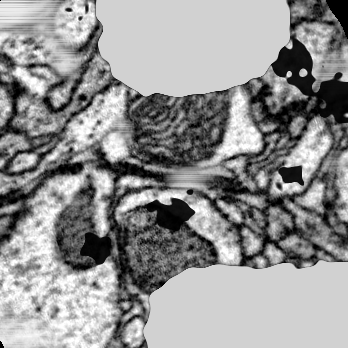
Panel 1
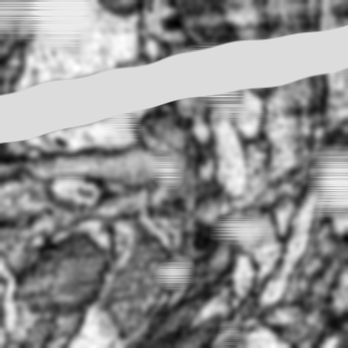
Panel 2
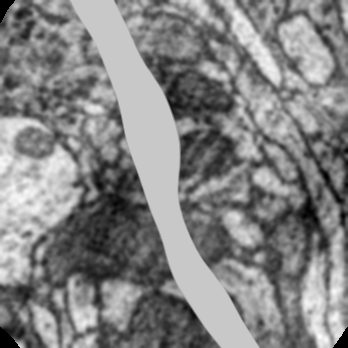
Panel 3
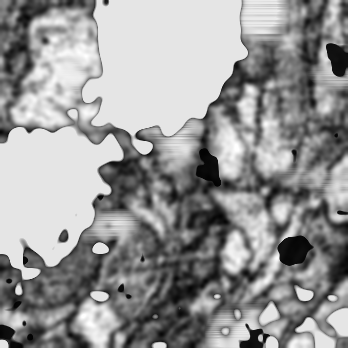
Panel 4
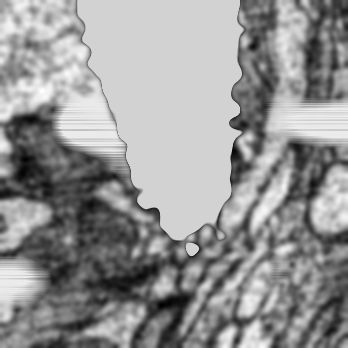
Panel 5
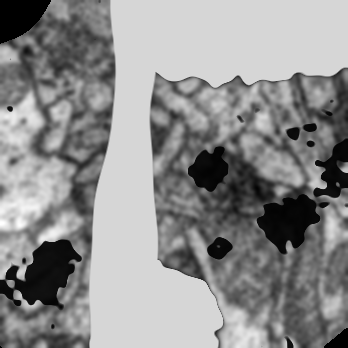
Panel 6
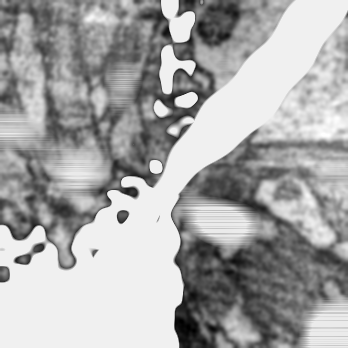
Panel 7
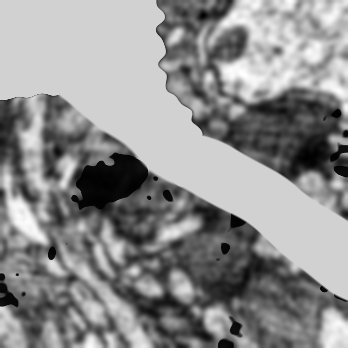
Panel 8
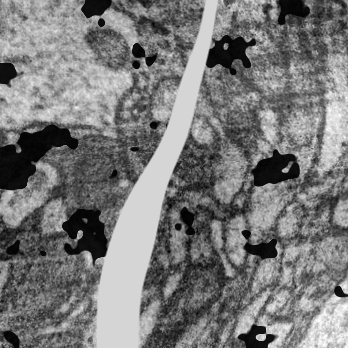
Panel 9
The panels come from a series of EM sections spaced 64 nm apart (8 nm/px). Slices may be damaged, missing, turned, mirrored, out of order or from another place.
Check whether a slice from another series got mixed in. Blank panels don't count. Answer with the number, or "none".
1

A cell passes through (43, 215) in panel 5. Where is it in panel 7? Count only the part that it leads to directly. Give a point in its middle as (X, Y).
(264, 226)

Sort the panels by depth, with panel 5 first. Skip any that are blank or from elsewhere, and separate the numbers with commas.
5, 8, 3, 9, 7, 4, 2, 6

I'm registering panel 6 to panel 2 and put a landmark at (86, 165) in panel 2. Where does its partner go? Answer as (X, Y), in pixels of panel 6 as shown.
(51, 214)

